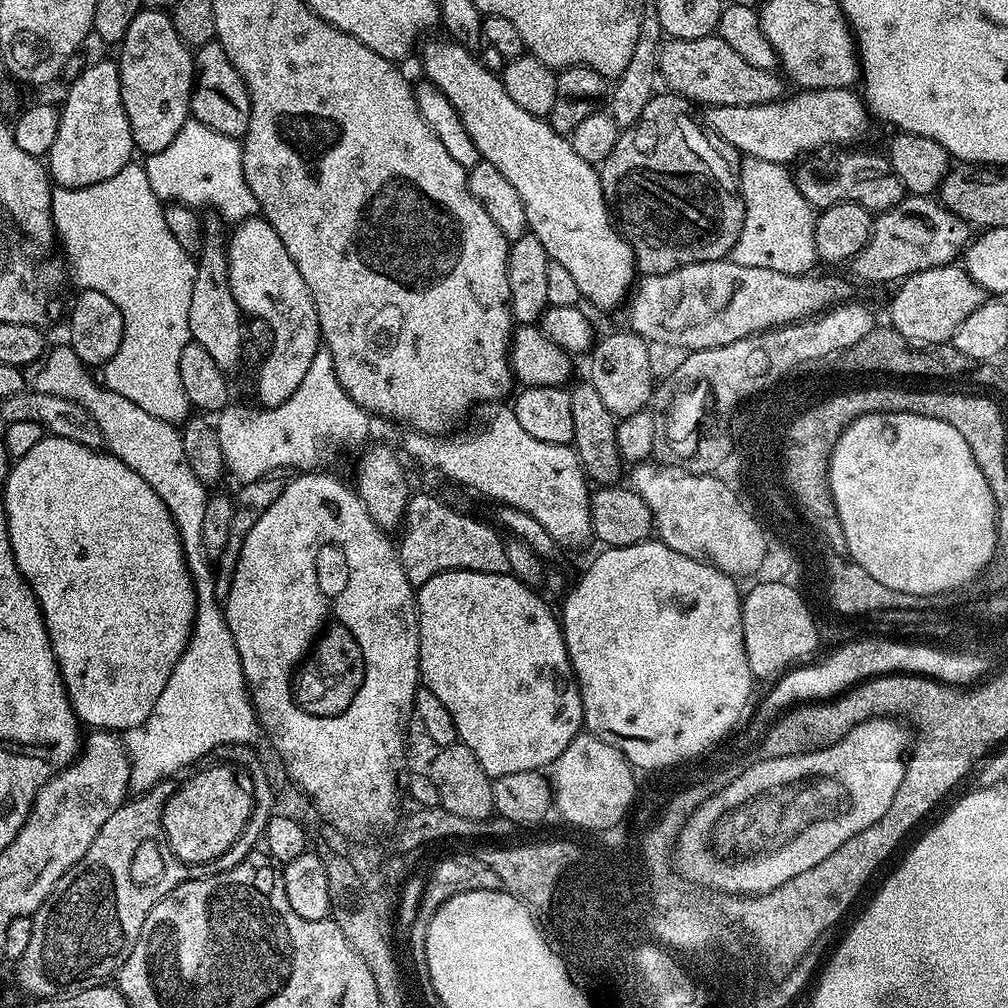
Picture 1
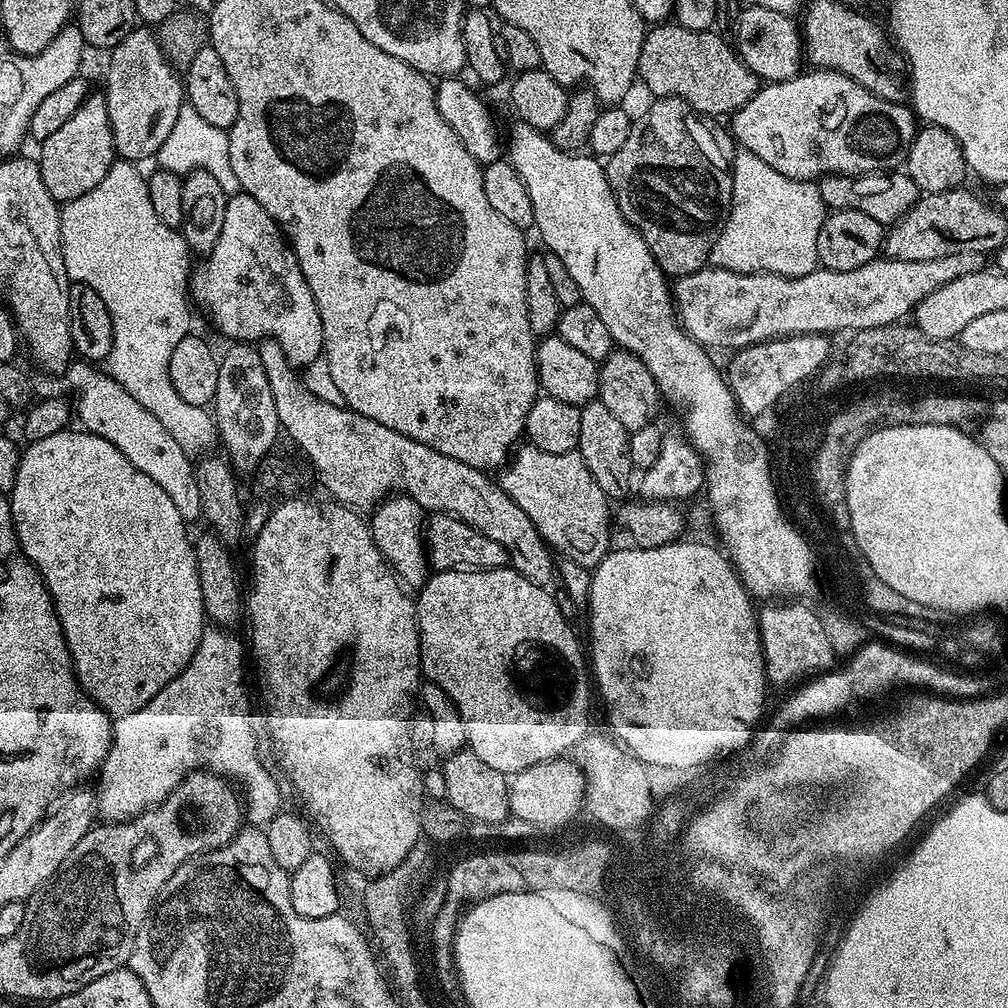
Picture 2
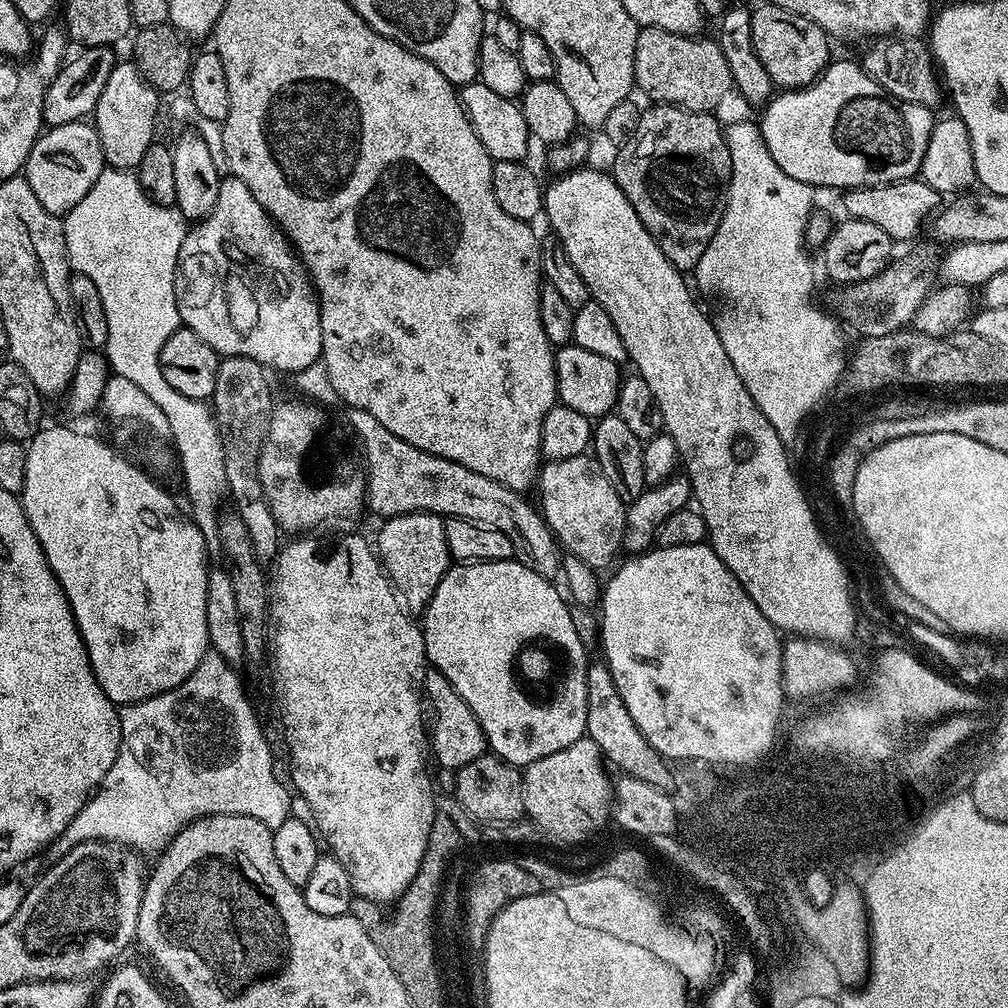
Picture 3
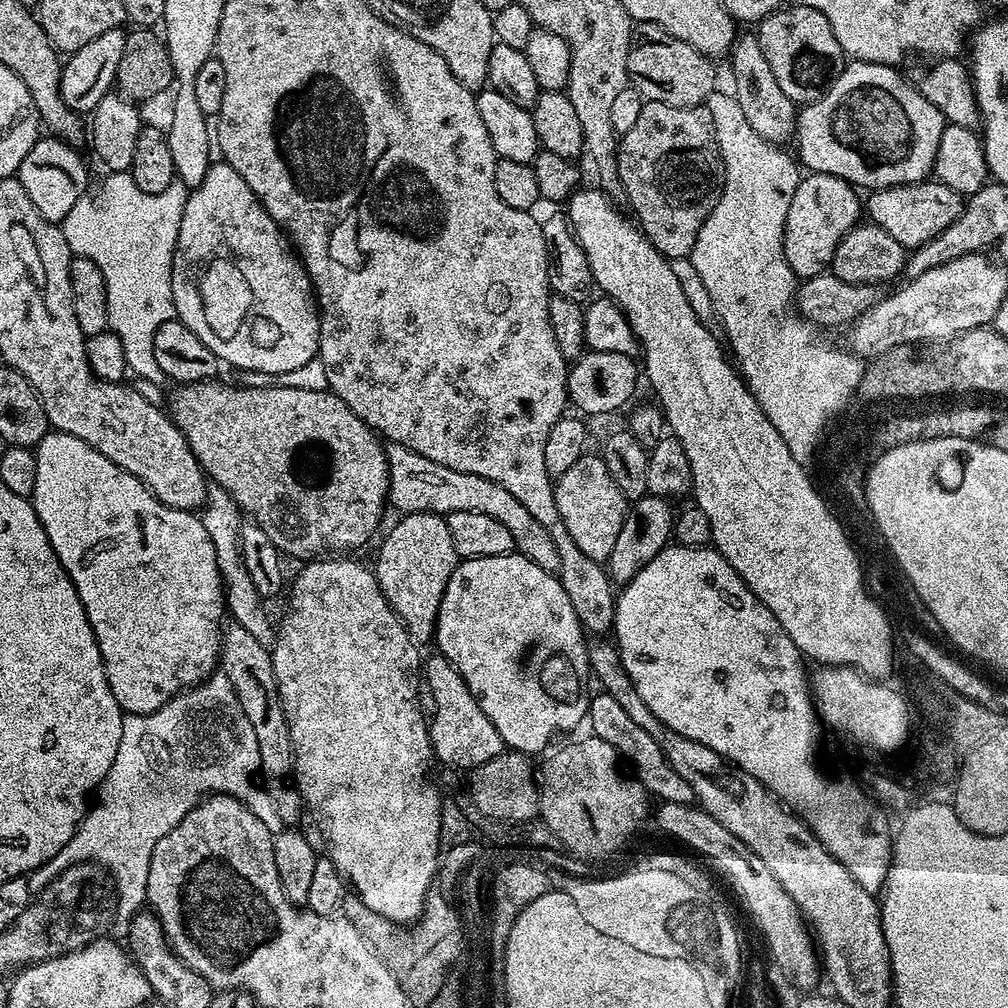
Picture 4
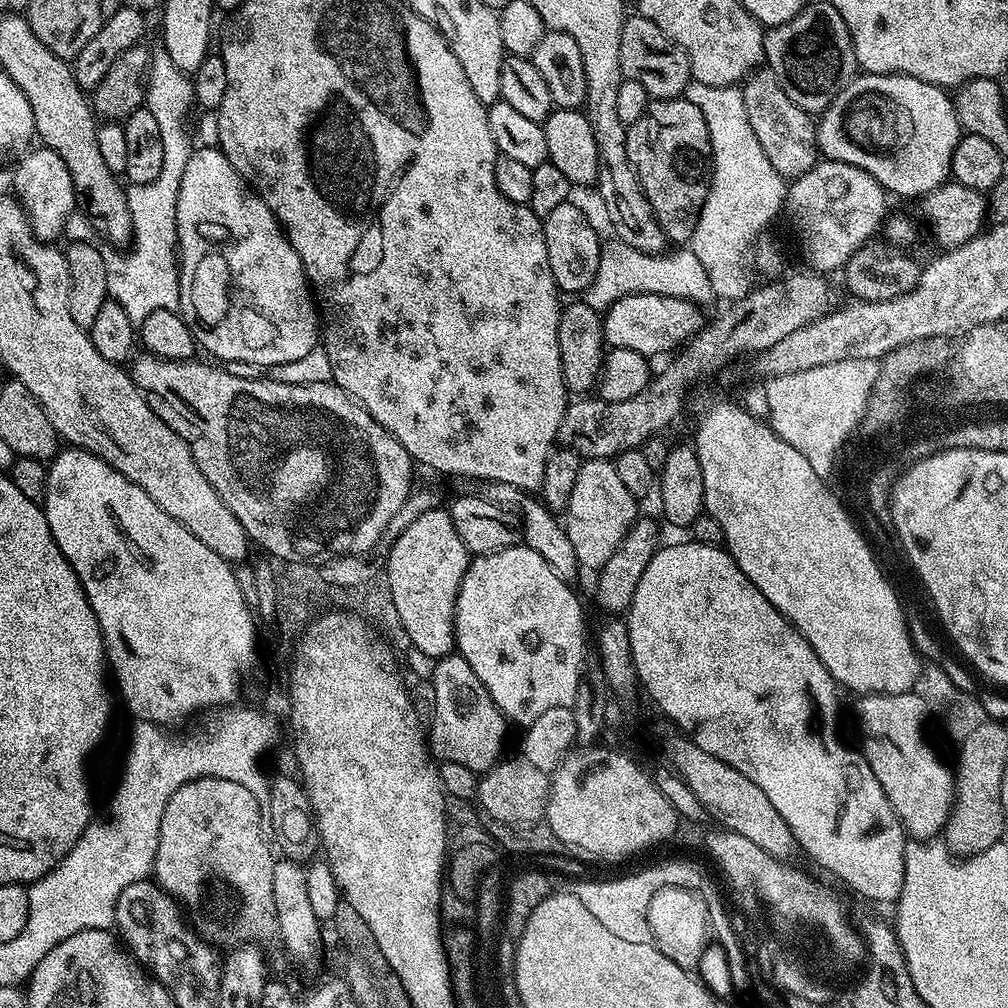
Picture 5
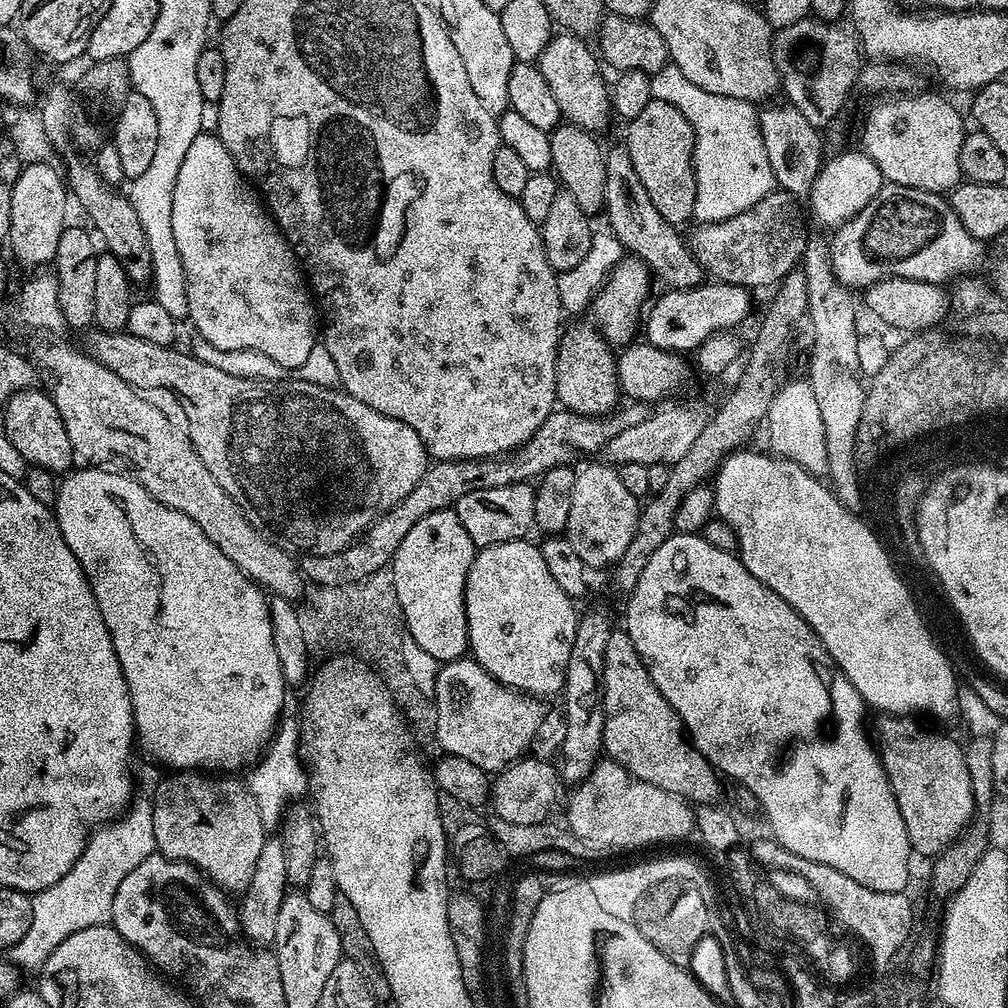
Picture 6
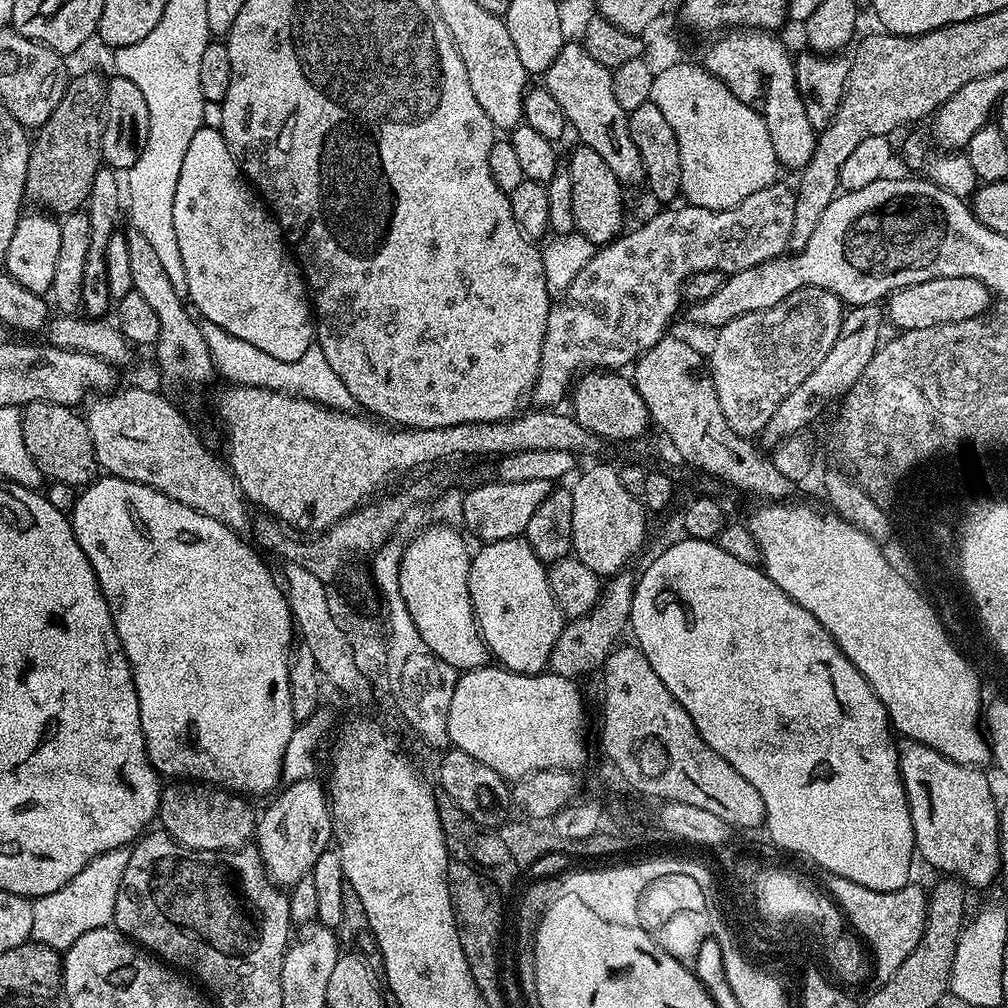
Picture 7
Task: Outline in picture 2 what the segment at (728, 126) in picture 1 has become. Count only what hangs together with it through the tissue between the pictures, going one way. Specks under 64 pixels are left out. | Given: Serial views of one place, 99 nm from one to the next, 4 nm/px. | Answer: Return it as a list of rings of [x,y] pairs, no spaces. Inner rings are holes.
[[[804,70],[800,75],[790,78],[789,80],[777,80],[775,82],[765,83],[756,93],[754,98],[750,98],[748,104],[744,104],[731,113],[732,128],[730,127],[730,136],[733,141],[740,143],[739,147],[745,152],[758,154],[762,162],[774,166],[778,174],[786,174],[786,178],[791,180],[811,180],[819,181],[826,176],[865,176],[868,172],[887,172],[896,170],[901,167],[908,159],[908,151],[914,142],[918,131],[918,120],[914,115],[911,107],[907,103],[897,102],[895,100],[883,100],[878,98],[870,90],[866,90],[854,78],[850,78],[841,72],[825,72],[823,70]]]

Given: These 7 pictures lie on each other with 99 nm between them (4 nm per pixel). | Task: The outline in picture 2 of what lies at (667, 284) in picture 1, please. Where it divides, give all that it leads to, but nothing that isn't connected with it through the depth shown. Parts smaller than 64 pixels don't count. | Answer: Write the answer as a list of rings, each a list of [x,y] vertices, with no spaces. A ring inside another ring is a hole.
[[[963,252],[962,254],[950,254],[946,258],[930,258],[930,262],[906,262],[905,260],[894,260],[891,258],[877,258],[870,261],[866,266],[858,266],[858,270],[830,270],[829,268],[817,267],[816,271],[805,276],[775,276],[769,272],[735,272],[725,268],[715,266],[705,266],[698,269],[694,274],[686,274],[679,277],[671,285],[672,303],[676,310],[676,319],[679,320],[684,333],[690,338],[694,338],[702,347],[709,350],[715,348],[730,348],[729,350],[739,350],[750,347],[752,344],[762,343],[768,340],[774,340],[777,337],[800,336],[804,333],[833,334],[832,332],[851,333],[853,330],[859,330],[870,327],[884,327],[887,324],[895,324],[905,319],[904,315],[911,313],[917,304],[920,304],[926,294],[932,294],[938,286],[944,286],[946,282],[952,282],[954,278],[962,278],[962,274],[974,274],[985,267],[985,253],[982,252]]]

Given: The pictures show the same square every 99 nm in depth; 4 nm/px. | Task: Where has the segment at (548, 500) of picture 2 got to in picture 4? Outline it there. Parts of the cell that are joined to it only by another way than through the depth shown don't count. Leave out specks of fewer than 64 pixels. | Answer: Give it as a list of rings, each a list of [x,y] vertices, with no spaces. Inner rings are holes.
[[[585,454],[578,458],[578,462],[574,462],[566,474],[558,477],[555,490],[558,514],[562,514],[562,521],[566,522],[570,536],[582,554],[599,562],[607,561],[624,522],[626,501],[622,490],[618,490],[618,482],[610,478],[603,455]]]

